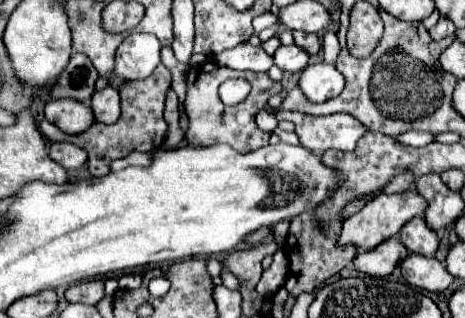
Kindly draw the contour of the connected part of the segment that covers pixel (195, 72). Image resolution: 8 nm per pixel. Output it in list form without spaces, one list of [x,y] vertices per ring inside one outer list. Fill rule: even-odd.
[[[205,62],[201,66],[191,66],[187,70],[187,96],[185,96],[185,114],[187,114],[187,142],[191,146],[211,146],[211,144],[229,144],[239,152],[257,150],[261,146],[269,144],[269,134],[259,130],[255,124],[255,114],[263,110],[267,100],[273,94],[281,92],[281,82],[271,80],[267,74],[257,72],[239,72],[231,68],[217,66],[213,62]],[[227,78],[245,78],[251,82],[251,94],[237,106],[225,106],[217,94],[219,84],[223,84]]]

